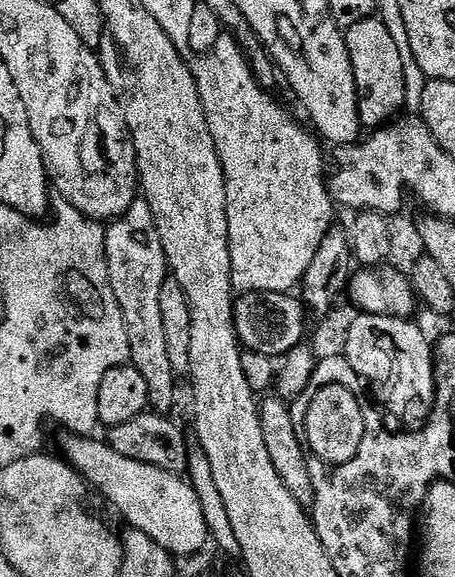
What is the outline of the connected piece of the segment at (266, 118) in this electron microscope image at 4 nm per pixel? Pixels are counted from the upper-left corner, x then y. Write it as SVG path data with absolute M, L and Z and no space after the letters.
M235 43L219 49L215 50L216 57L205 63L198 84L202 101L208 101L208 89L212 89L212 118L208 120L208 126L224 168L228 192L232 288L244 293L288 293L303 277L305 280L309 276L318 260L316 252L332 225L334 202L326 177L320 174L324 161L312 142L313 134L303 133L296 126L295 119L280 109L279 103L272 98L273 94L253 77L244 50Z

